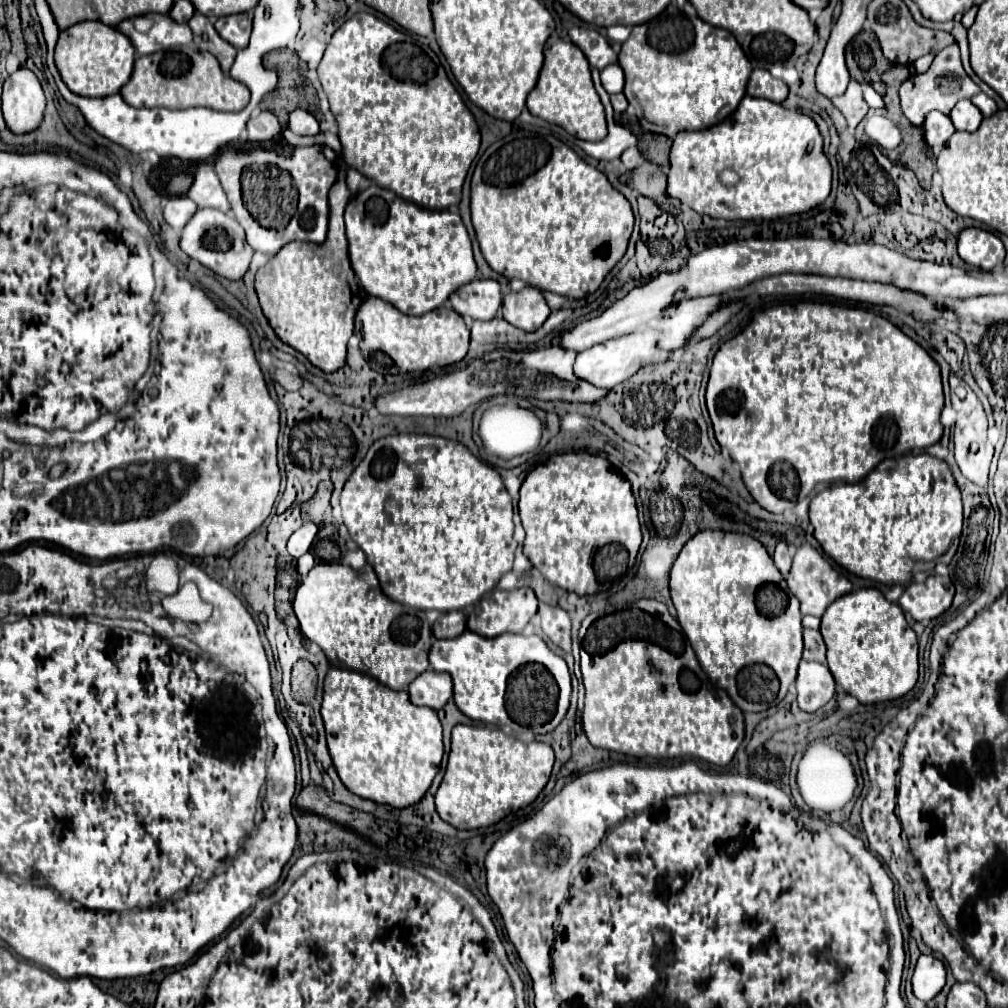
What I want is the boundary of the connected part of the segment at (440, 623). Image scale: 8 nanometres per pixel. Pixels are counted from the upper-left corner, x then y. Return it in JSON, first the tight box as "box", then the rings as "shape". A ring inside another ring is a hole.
{"box":[433,613,465,639],"shape":[[[443,613],[435,623],[433,623],[433,635],[437,639],[453,639],[459,637],[465,631],[465,617],[457,613]]]}

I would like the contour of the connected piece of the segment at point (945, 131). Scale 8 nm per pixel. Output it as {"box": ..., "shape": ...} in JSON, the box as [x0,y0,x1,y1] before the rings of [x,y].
{"box":[925,113,955,147],"shape":[[[929,113],[925,125],[925,139],[931,147],[939,147],[939,145],[945,145],[949,141],[949,137],[955,133],[955,127],[953,127],[953,121],[949,119],[949,115],[943,115],[943,113]]]}

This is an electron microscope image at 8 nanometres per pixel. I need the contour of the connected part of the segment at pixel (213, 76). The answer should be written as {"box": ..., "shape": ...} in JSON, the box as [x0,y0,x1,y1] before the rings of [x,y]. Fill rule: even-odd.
{"box":[121,45,249,111],"shape":[[[183,45],[171,51],[137,57],[133,75],[121,89],[121,97],[131,107],[209,107],[217,111],[241,111],[249,103],[249,89],[225,75],[211,53],[199,51],[195,45]]]}

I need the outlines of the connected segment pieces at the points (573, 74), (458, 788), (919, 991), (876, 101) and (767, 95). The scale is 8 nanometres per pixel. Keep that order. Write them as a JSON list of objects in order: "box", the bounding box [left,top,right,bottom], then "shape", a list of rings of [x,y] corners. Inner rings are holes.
[{"box":[527,35,607,141],"shape":[[[552,35],[544,45],[544,63],[535,89],[527,97],[527,109],[531,115],[541,117],[549,123],[561,125],[569,135],[585,141],[599,141],[607,133],[605,111],[599,95],[593,89],[591,71],[581,49],[562,38]]]},{"box":[435,725,553,829],"shape":[[[455,725],[449,765],[435,803],[439,817],[455,829],[479,829],[501,821],[505,815],[533,803],[547,785],[553,769],[553,749],[547,743],[531,745],[507,737],[503,731]]]},{"box":[911,955,947,1003],"shape":[[[921,955],[911,979],[915,997],[925,1003],[931,1001],[945,987],[945,979],[947,979],[947,971],[943,961],[933,955]]]},{"box":[863,85,885,109],"shape":[[[865,85],[865,87],[863,87],[863,99],[865,99],[867,105],[873,107],[873,109],[883,109],[883,107],[885,107],[883,99],[879,97],[879,93],[877,93],[871,85]]]},{"box":[747,69,787,103],"shape":[[[755,69],[747,81],[747,95],[783,103],[787,99],[787,85],[775,79],[767,69]]]}]

